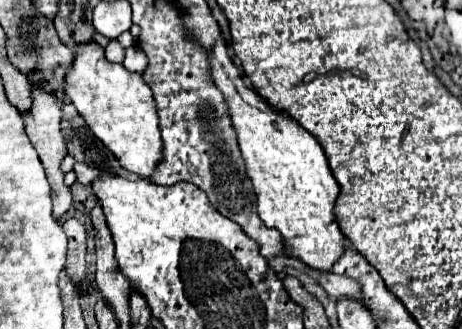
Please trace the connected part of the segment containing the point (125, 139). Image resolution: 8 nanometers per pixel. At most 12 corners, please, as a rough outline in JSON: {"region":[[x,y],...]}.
{"region":[[96,42],[66,96],[124,170],[150,178],[162,136],[150,86]]}

